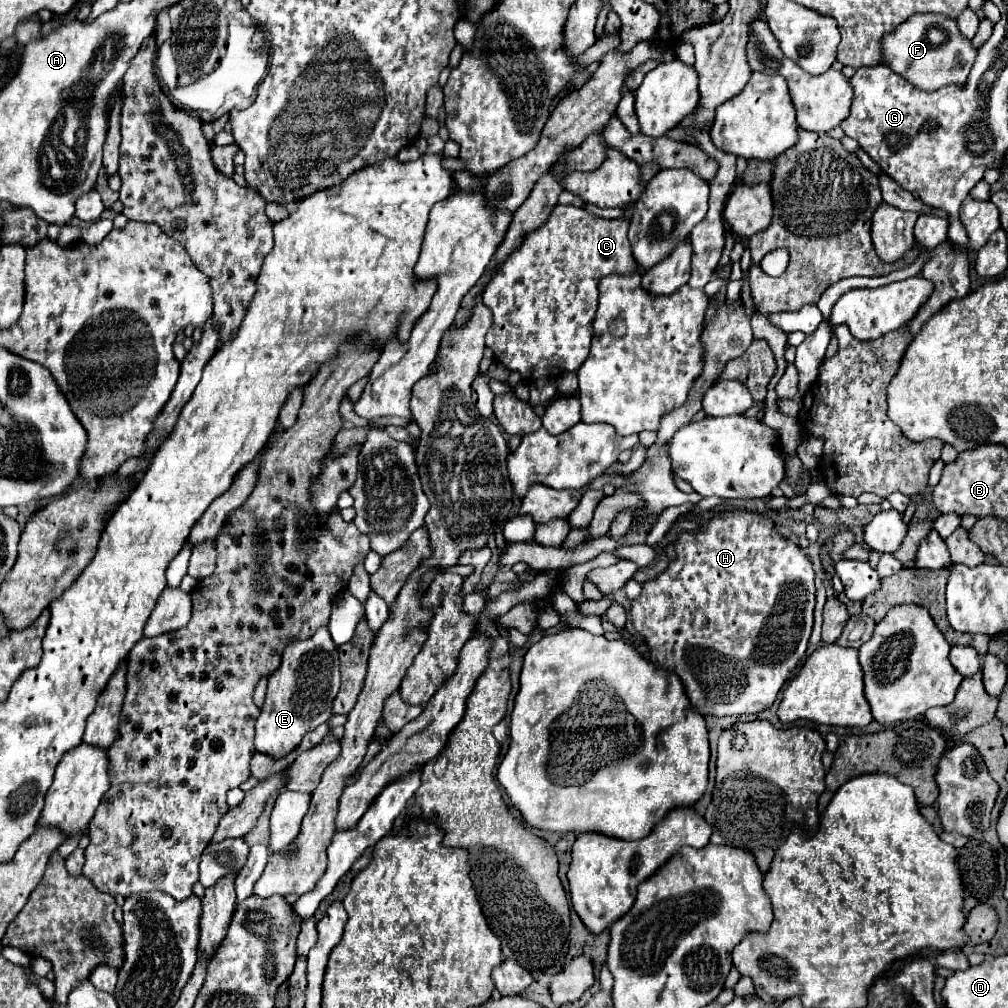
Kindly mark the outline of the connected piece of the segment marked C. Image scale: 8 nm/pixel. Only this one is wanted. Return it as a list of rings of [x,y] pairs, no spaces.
[[[558,204],[540,228],[522,236],[520,248],[502,262],[482,294],[484,304],[492,310],[492,330],[486,334],[486,346],[492,348],[494,358],[508,370],[520,372],[526,380],[556,376],[564,370],[576,372],[590,352],[600,278],[610,274],[634,274],[638,270],[626,232],[626,218],[604,220],[582,208]]]

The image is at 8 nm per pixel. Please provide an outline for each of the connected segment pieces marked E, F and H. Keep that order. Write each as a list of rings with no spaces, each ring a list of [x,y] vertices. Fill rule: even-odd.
[[[328,628],[316,630],[308,640],[292,640],[284,648],[282,664],[268,676],[268,692],[262,712],[256,720],[256,750],[272,756],[288,756],[316,726],[332,716],[332,702],[340,688],[338,648]]]
[[[916,14],[896,30],[882,36],[882,64],[920,90],[938,90],[948,84],[964,84],[976,62],[978,50],[958,30],[956,20],[944,14]]]
[[[742,508],[728,510],[728,512],[718,512],[712,518],[704,520],[696,532],[680,534],[674,542],[674,550],[676,550],[674,560],[670,560],[666,570],[660,572],[656,578],[642,584],[642,594],[636,600],[632,600],[632,608],[630,608],[632,624],[634,624],[636,632],[644,636],[644,640],[650,648],[652,664],[662,668],[662,670],[674,672],[682,680],[692,706],[702,716],[708,716],[708,714],[712,714],[712,716],[760,714],[762,710],[766,710],[774,704],[780,688],[784,686],[784,682],[790,678],[792,670],[798,666],[798,662],[806,654],[808,638],[810,638],[810,632],[812,632],[812,610],[814,610],[814,570],[812,570],[812,562],[808,560],[808,556],[804,554],[804,550],[798,544],[794,544],[792,540],[778,534],[774,522],[768,516],[758,514],[758,512],[750,512],[750,510],[742,510]]]

